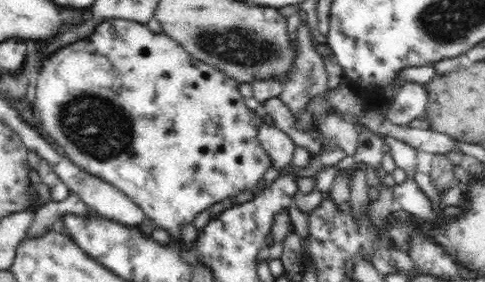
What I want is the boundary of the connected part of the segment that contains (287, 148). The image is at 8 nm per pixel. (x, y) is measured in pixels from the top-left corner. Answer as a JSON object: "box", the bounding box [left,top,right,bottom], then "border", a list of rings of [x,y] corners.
{"box":[258,123,295,169],"border":[[[263,123],[263,126],[258,129],[258,140],[264,147],[264,152],[270,156],[272,166],[276,169],[282,169],[292,164],[295,150],[292,138],[275,125]]]}

